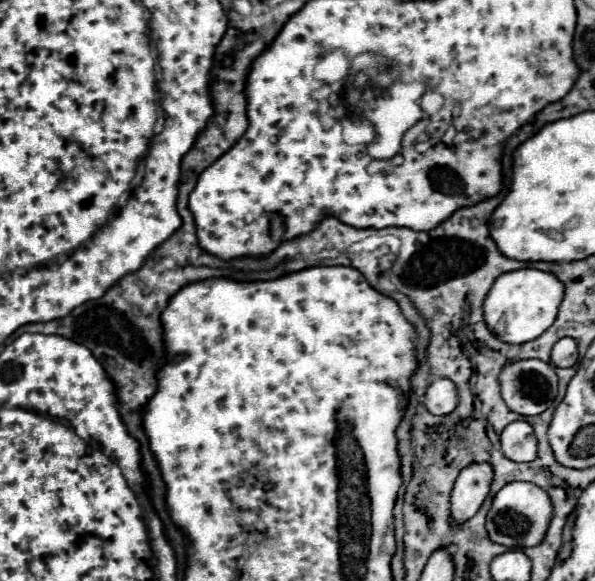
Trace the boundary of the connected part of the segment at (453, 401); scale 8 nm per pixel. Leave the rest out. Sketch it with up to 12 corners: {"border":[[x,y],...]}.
{"border":[[436,379],[426,391],[432,415],[450,415],[460,403],[450,379]]}

